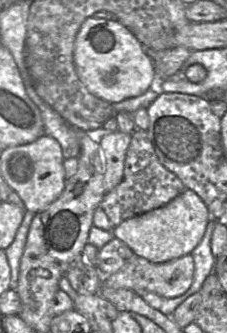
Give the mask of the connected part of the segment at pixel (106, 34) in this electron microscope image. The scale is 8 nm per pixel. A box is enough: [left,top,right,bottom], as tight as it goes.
[73,18,154,104]

